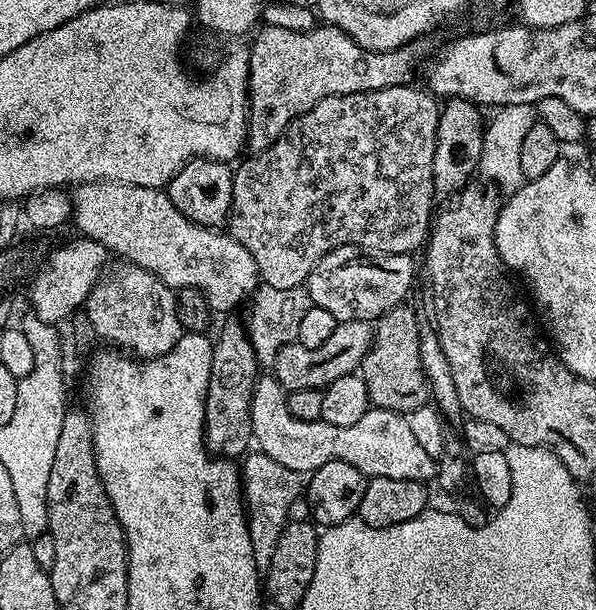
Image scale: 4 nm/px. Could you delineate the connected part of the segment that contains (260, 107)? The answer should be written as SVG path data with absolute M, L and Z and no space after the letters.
M330 24L316 25L309 32L269 25L262 29L254 35L255 43L249 46L249 118L252 123L267 122L268 139L278 138L294 118L300 118L329 96L380 90L410 79L407 78L411 74L410 49L365 50L344 30Z

